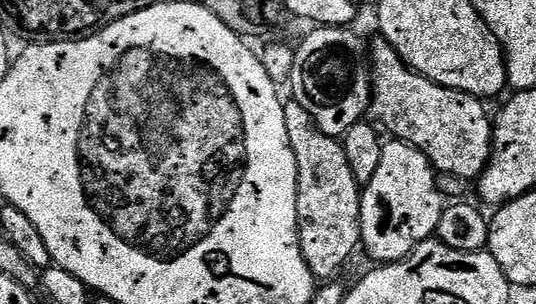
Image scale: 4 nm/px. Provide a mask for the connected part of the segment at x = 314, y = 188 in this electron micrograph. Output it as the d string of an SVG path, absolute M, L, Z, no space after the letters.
M295 99L284 101L286 131L290 135L290 147L296 156L298 183L296 184L296 210L298 211L298 231L300 232L300 250L317 282L328 283L332 277L361 248L360 239L360 186L354 171L350 169L350 159L346 159L343 144L337 138L326 135L316 126L310 111L302 107Z

